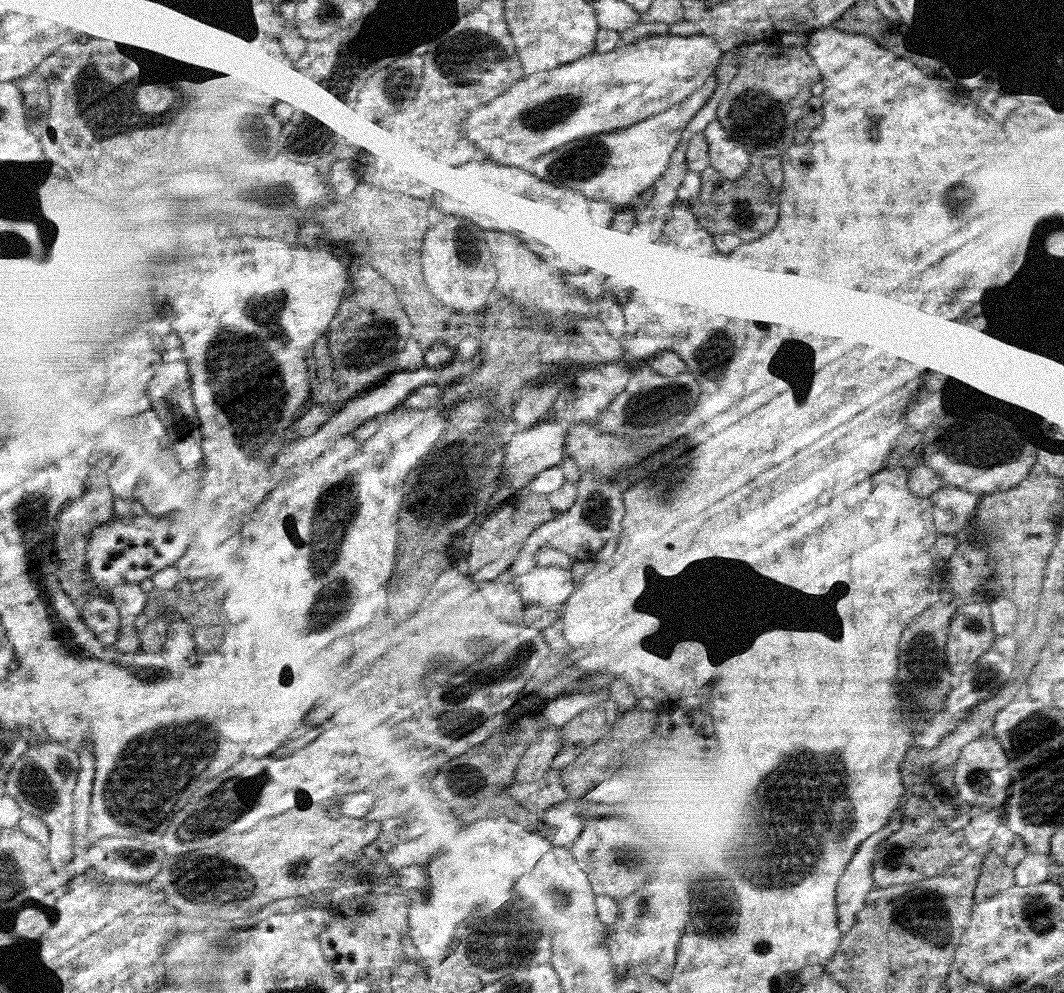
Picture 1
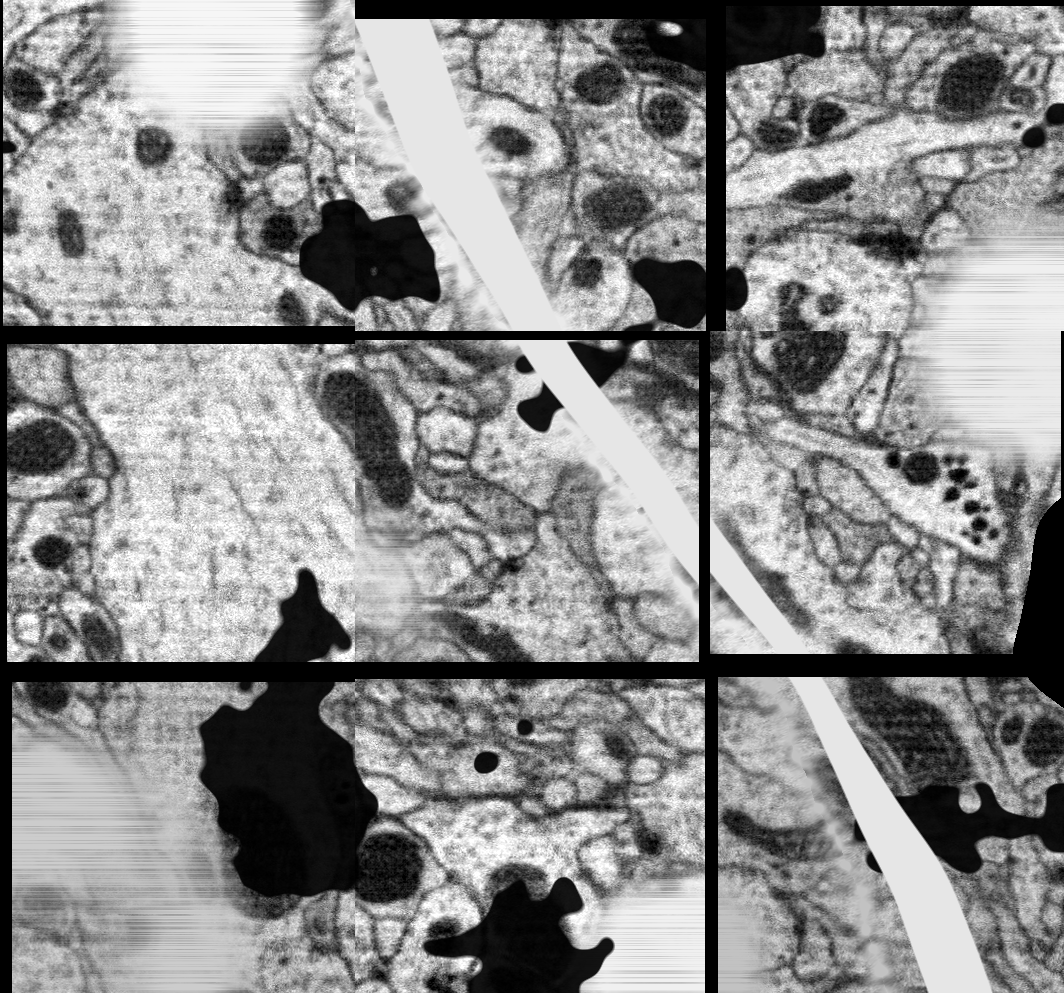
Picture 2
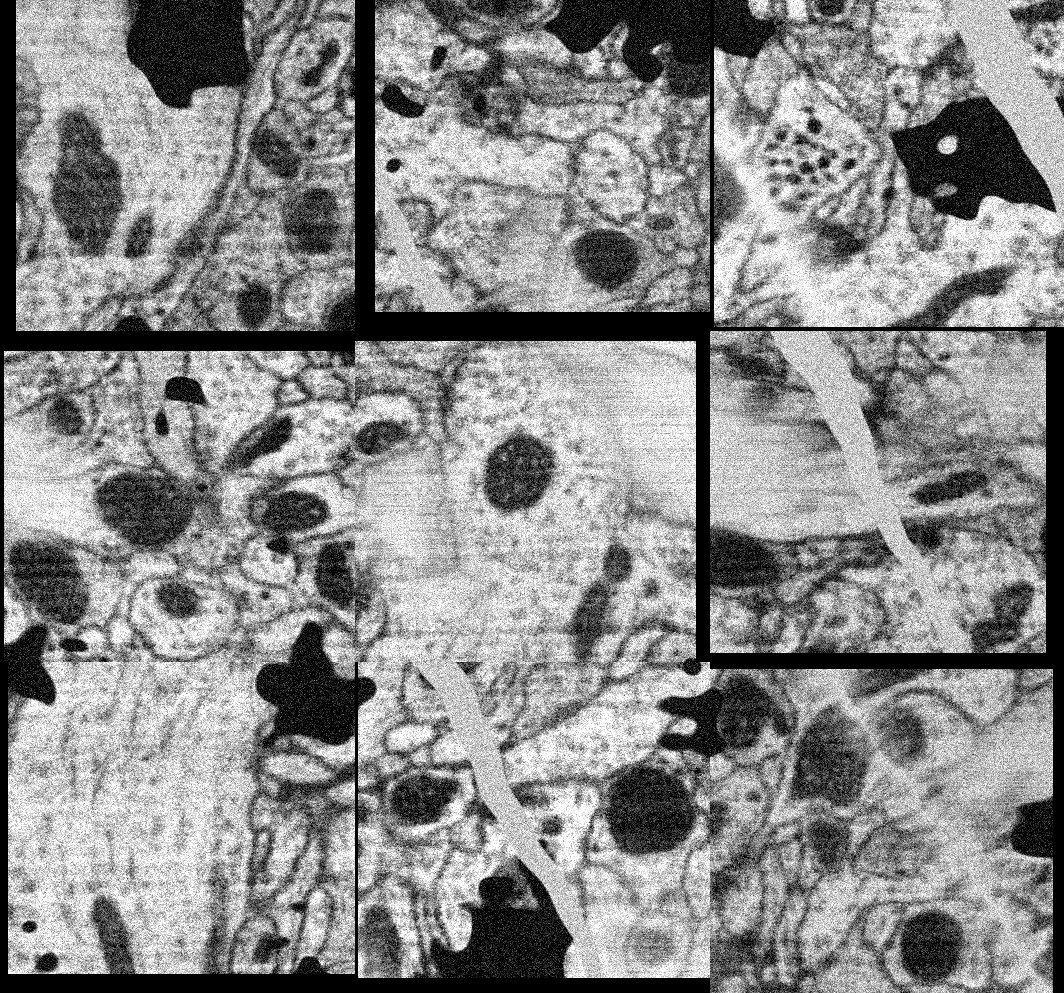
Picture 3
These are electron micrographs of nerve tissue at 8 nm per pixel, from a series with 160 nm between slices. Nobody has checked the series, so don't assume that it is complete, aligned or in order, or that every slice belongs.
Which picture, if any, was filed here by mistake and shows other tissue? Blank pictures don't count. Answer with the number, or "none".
none

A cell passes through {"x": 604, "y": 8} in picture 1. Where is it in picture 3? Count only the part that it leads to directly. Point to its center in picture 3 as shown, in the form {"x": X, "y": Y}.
{"x": 321, "y": 382}

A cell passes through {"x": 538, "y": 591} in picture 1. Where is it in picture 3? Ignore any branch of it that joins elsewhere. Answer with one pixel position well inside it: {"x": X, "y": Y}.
{"x": 612, "y": 175}

